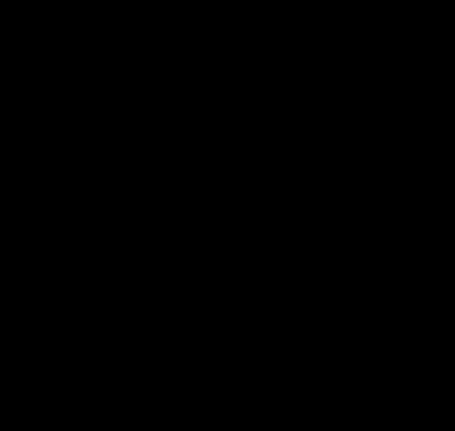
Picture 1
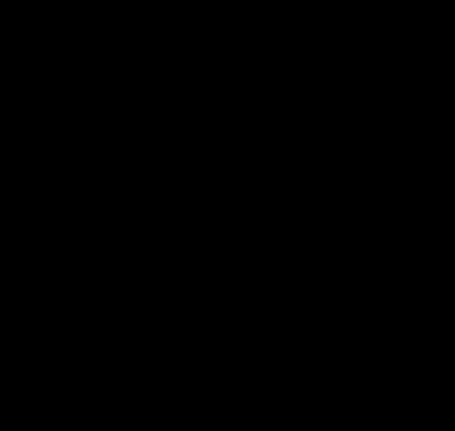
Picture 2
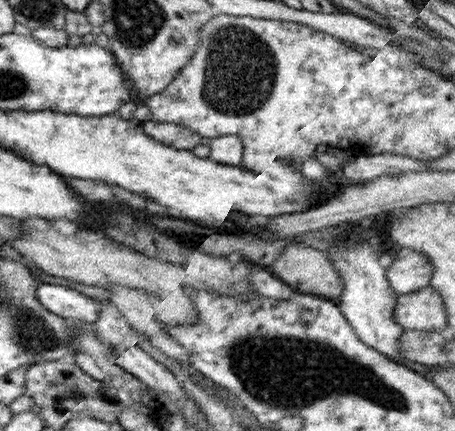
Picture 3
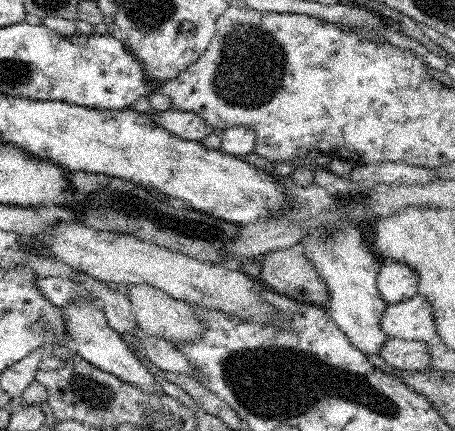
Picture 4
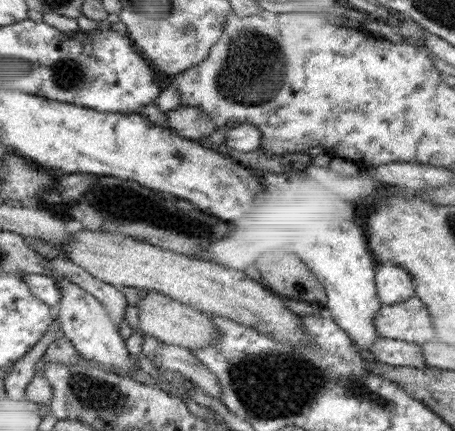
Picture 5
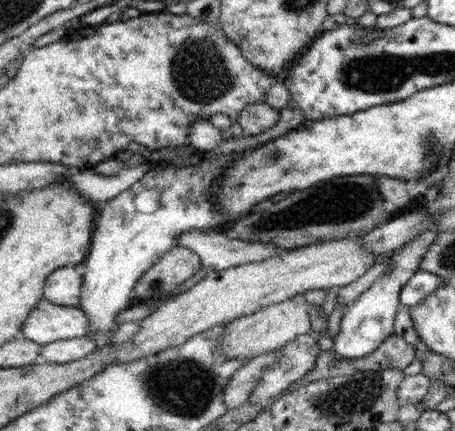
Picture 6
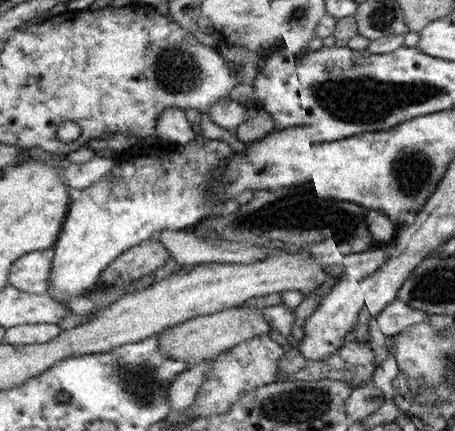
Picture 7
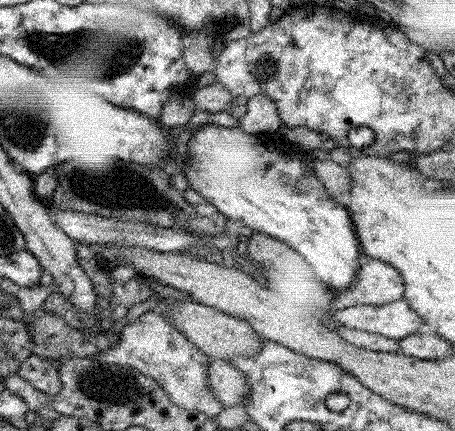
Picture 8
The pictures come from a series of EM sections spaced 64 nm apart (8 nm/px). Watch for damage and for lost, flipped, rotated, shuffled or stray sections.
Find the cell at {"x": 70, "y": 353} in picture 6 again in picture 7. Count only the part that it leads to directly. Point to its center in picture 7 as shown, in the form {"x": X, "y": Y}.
{"x": 22, "y": 336}

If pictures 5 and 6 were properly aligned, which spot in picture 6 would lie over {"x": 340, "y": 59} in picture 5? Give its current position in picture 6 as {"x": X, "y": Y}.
{"x": 114, "y": 59}

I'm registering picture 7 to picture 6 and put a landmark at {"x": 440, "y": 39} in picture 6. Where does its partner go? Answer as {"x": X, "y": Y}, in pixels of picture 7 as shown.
{"x": 429, "y": 72}

